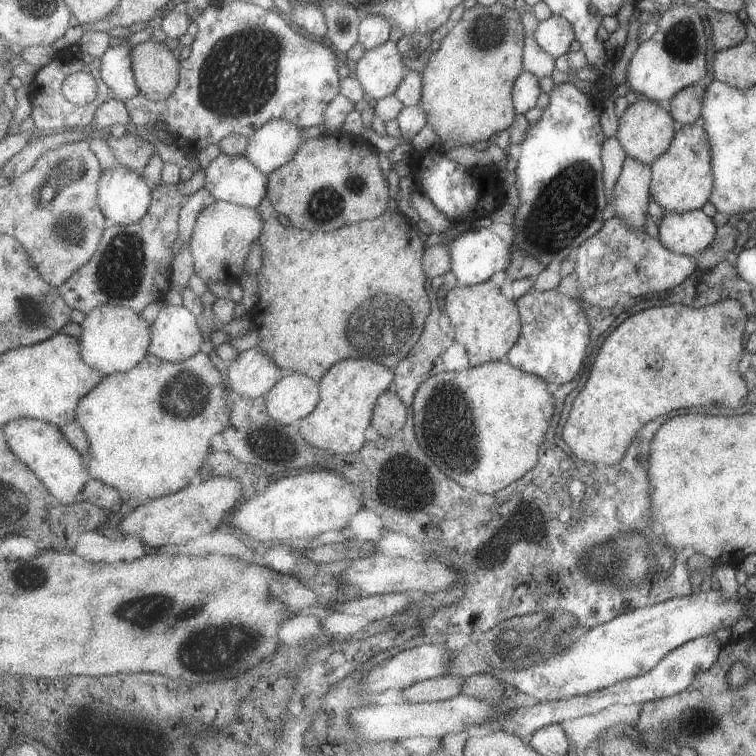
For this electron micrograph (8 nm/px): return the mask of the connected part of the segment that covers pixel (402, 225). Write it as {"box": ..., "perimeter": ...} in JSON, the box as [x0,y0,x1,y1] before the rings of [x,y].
{"box":[255,198,431,382],"perimeter":[[[269,198],[259,206],[259,212],[261,212],[263,220],[265,220],[263,222],[265,228],[263,228],[263,234],[261,234],[260,238],[261,246],[263,246],[263,268],[259,270],[259,276],[257,276],[261,296],[259,296],[260,301],[257,303],[257,308],[255,308],[255,316],[257,316],[257,322],[261,322],[259,327],[261,342],[259,342],[259,345],[262,346],[262,349],[277,361],[277,364],[285,370],[285,374],[297,371],[310,376],[315,382],[320,382],[333,365],[348,358],[371,358],[375,362],[379,362],[395,371],[397,366],[412,353],[417,342],[420,342],[431,315],[431,302],[429,302],[429,296],[427,296],[427,290],[425,290],[428,275],[425,274],[424,270],[425,252],[430,241],[424,238],[415,223],[401,212],[391,212],[389,210],[380,218],[344,226],[337,232],[311,232],[301,230],[293,224],[287,227],[283,226],[279,222],[279,213],[276,212]]]}

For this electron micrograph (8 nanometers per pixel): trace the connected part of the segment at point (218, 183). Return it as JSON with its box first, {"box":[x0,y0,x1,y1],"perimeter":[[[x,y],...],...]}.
{"box":[204,153,270,209],"perimeter":[[[224,153],[212,160],[205,169],[204,187],[218,201],[257,209],[268,197],[270,176],[244,156]]]}

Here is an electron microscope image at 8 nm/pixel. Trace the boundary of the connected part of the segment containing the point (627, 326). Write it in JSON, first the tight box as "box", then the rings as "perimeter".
{"box":[563,299,747,466],"perimeter":[[[734,299],[697,309],[684,305],[661,306],[627,316],[627,320],[607,334],[593,358],[585,388],[573,400],[569,418],[563,424],[563,442],[583,462],[603,462],[612,466],[623,458],[637,430],[665,412],[709,404],[731,409],[743,406],[747,389],[738,364],[743,352],[743,330],[747,318],[741,304]]]}

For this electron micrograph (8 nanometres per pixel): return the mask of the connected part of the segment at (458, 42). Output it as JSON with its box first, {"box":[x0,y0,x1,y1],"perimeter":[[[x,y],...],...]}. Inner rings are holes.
{"box":[420,4,523,147],"perimeter":[[[481,4],[466,10],[461,19],[441,40],[441,47],[429,60],[423,76],[423,98],[420,106],[427,112],[427,122],[446,147],[473,146],[475,142],[486,141],[495,132],[508,131],[515,121],[515,105],[512,103],[512,87],[523,73],[521,66],[523,32],[519,14],[503,4],[483,6]]]}

